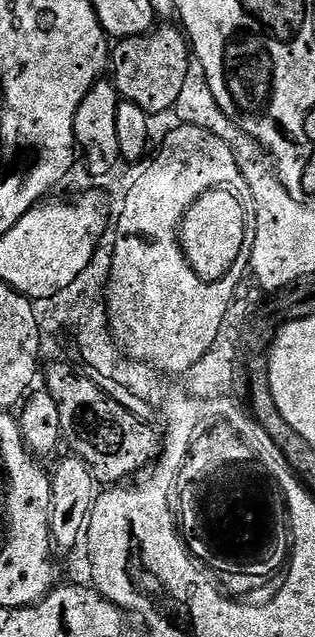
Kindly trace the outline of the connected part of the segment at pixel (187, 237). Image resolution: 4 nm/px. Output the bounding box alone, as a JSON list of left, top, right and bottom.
[179,186,251,284]

